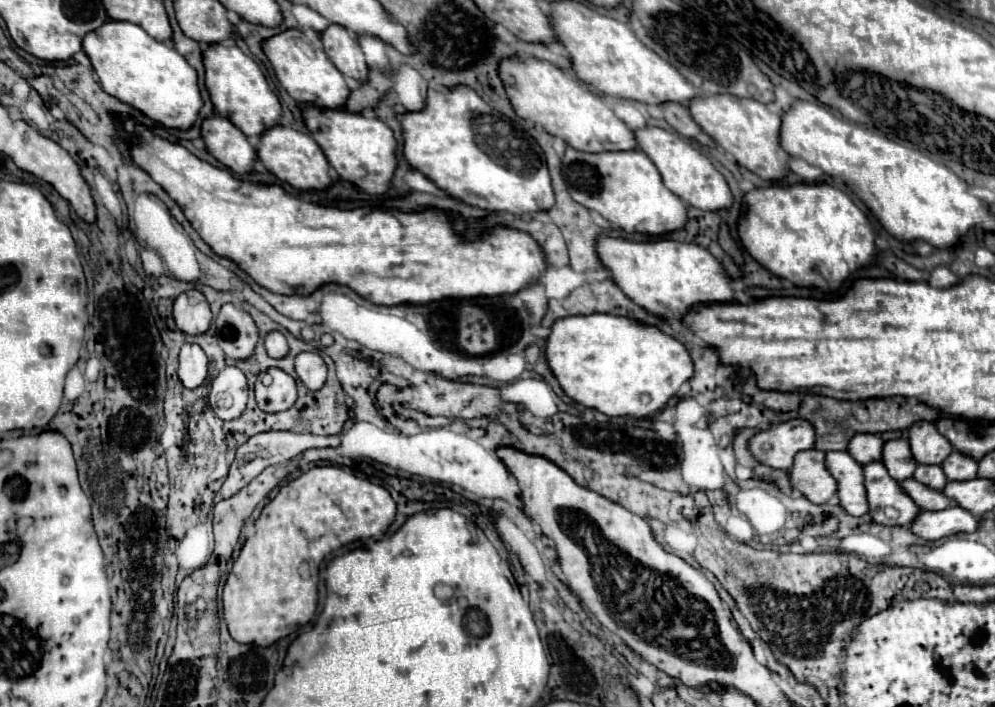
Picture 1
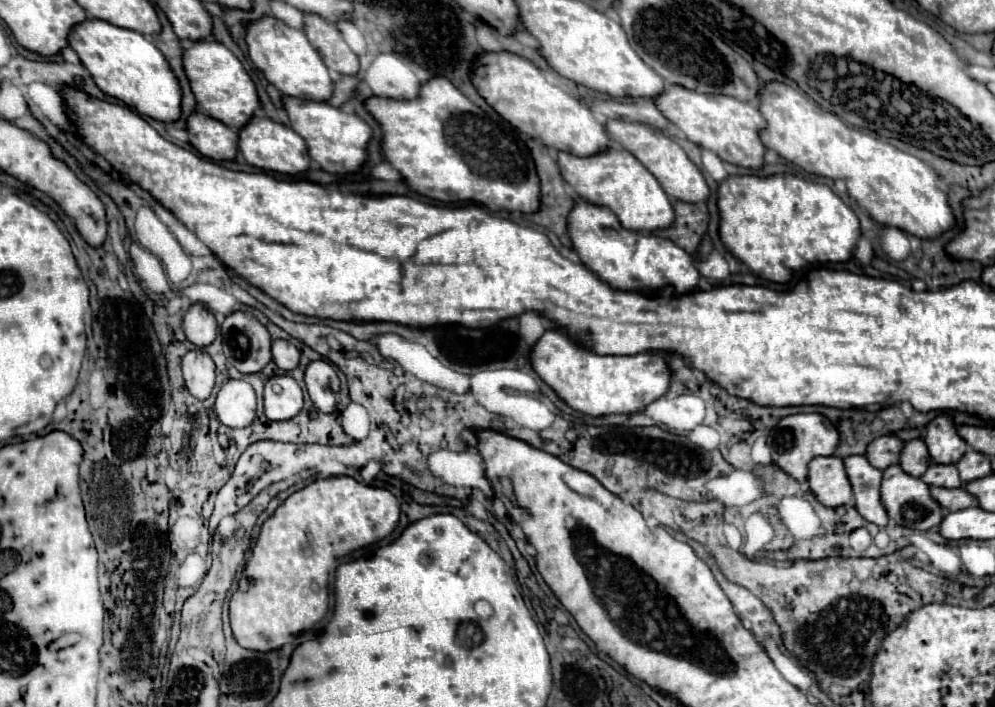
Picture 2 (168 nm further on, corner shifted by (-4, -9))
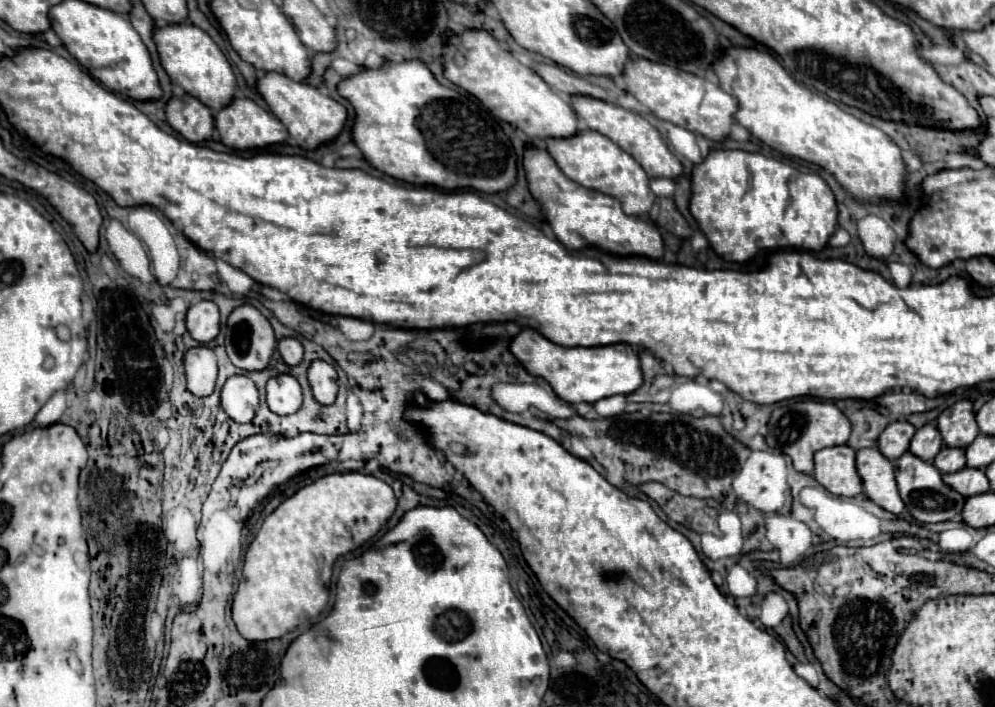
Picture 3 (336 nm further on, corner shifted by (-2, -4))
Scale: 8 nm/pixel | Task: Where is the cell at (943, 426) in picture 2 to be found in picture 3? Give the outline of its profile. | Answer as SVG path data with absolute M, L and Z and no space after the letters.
M961 399L955 405L947 407L939 415L937 427L939 427L947 447L969 447L973 443L973 439L979 435L973 401Z

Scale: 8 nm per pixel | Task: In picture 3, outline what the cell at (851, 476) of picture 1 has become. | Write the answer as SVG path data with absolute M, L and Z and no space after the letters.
M877 447L861 449L857 453L857 471L863 479L865 495L871 501L895 515L899 515L905 509L903 501L899 499L893 463Z

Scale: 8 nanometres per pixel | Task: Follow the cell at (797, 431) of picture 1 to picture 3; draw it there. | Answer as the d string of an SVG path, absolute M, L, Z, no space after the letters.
M797 401L783 407L777 407L767 423L767 445L789 455L793 459L793 467L801 473L813 473L813 455L819 449L843 445L851 435L851 421L843 415L843 411L833 403L823 401Z

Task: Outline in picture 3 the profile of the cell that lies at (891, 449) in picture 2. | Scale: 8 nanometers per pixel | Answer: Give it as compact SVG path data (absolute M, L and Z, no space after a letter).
M893 421L879 435L879 451L887 459L895 461L909 449L909 443L911 443L913 435L915 435L915 427L911 423L907 423L907 421Z

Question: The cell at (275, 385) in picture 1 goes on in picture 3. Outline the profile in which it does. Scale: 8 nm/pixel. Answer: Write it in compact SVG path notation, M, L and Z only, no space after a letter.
M277 375L267 381L267 405L273 413L291 415L299 411L301 401L301 385L293 375Z

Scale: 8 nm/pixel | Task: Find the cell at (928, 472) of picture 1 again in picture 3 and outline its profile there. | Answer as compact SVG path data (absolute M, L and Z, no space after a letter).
M943 447L937 457L933 459L933 463L937 465L939 471L943 473L953 473L965 467L967 457L965 457L965 449L951 449L951 447Z

